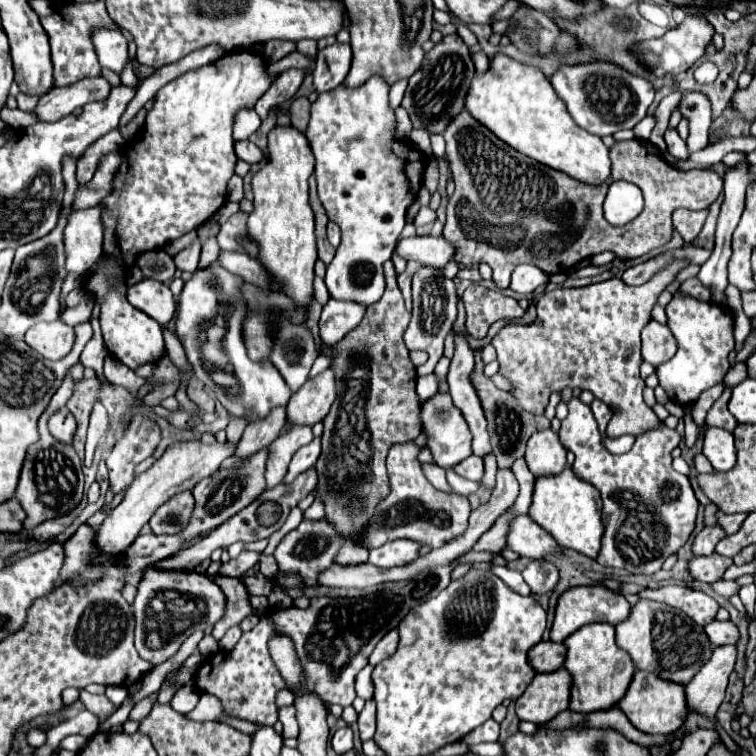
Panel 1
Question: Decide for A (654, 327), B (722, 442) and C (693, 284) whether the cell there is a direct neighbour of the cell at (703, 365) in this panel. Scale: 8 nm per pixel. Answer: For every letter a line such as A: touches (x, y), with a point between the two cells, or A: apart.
A: touches (676, 346)
B: apart
C: touches (693, 297)

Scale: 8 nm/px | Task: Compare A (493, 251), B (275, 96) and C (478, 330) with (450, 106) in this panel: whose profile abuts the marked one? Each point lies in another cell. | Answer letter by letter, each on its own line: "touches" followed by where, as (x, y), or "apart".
A: touches (451, 121)
B: apart
C: apart

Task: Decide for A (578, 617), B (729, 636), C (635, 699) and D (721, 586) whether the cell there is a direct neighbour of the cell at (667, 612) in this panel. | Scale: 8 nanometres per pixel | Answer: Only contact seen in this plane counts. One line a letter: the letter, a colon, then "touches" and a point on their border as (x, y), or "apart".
A: touches (624, 618)
B: touches (707, 636)
C: touches (659, 676)
D: apart

